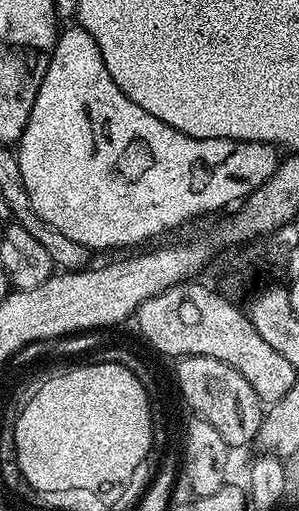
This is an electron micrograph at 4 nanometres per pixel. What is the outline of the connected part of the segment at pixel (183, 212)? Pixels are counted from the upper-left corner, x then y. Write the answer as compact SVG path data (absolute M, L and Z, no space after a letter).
M73 25L59 32L56 36L56 44L50 57L50 65L46 69L46 77L42 77L42 85L36 94L34 109L26 121L26 129L22 133L18 144L18 158L22 169L22 181L30 201L37 211L38 217L43 222L54 225L58 233L66 233L70 241L78 241L86 245L93 252L104 251L107 247L132 247L135 243L144 243L155 235L164 235L199 215L208 215L211 211L220 211L223 207L239 204L250 193L254 193L278 169L282 158L281 152L270 143L258 141L237 141L236 139L203 139L202 137L190 137L170 125L166 121L158 121L154 113L146 113L142 105L134 105L118 85L114 85L114 77L110 77L110 69L106 69L106 61L102 61L102 49L98 49L98 41L86 33L86 29L79 25Z

